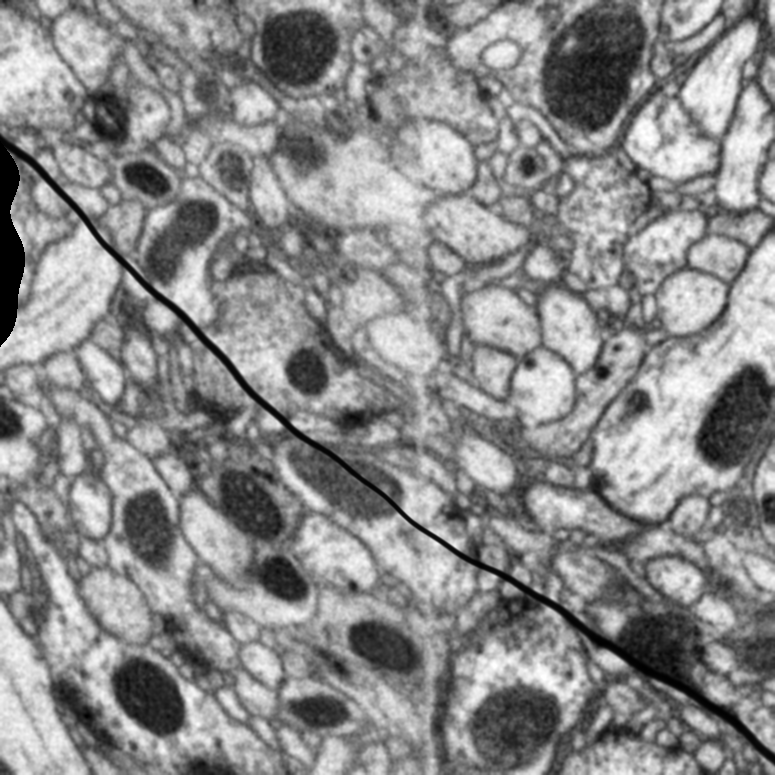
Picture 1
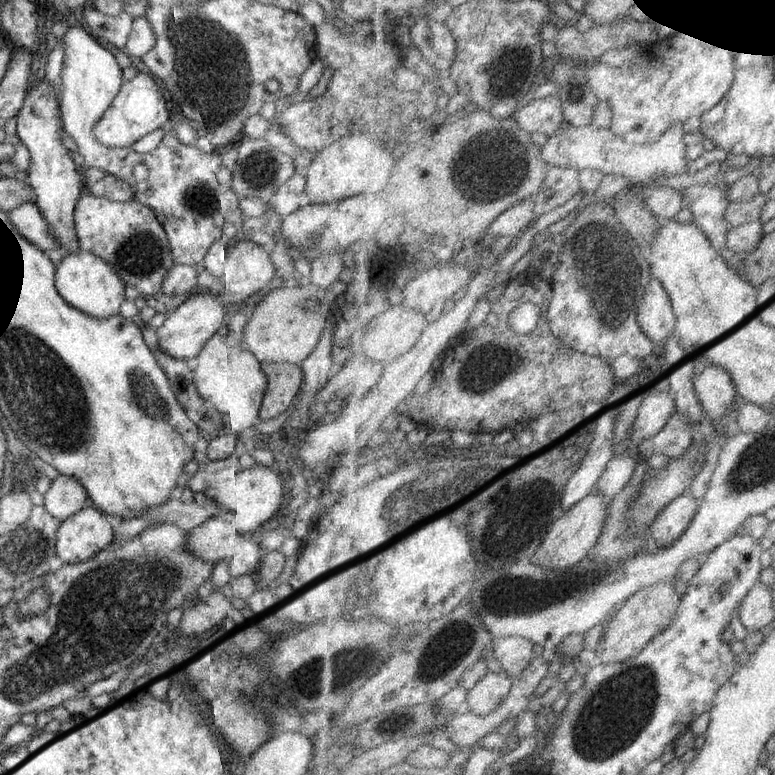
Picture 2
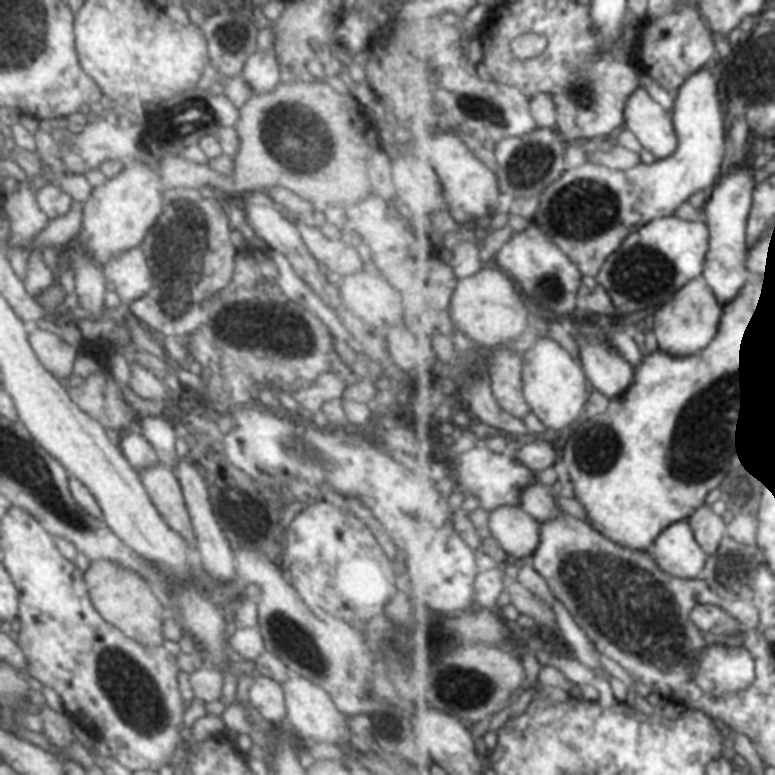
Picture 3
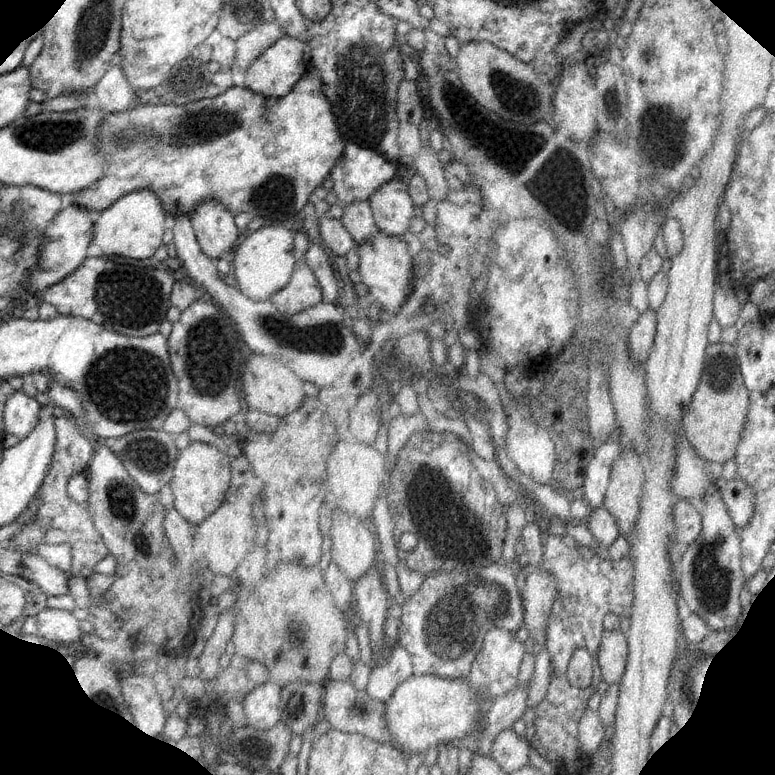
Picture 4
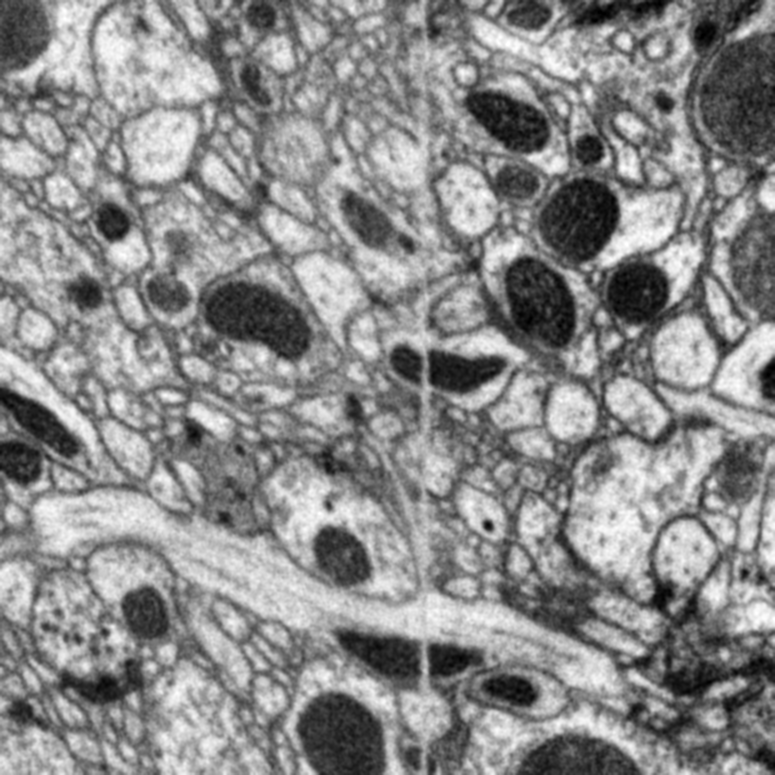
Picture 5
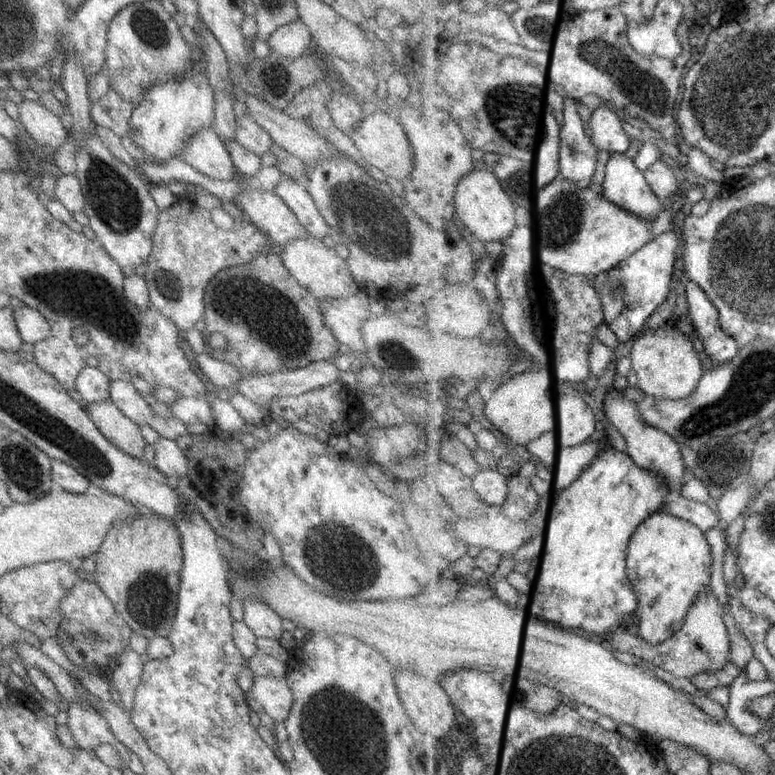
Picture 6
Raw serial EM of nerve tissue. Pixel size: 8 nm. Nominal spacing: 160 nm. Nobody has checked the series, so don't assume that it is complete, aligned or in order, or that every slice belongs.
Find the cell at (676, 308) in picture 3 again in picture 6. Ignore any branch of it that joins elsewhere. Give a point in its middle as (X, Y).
(664, 359)

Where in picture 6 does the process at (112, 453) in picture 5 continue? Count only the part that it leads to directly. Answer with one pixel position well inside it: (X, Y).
(124, 435)

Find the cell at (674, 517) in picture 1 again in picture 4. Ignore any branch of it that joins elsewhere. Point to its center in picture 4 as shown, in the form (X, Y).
(248, 45)

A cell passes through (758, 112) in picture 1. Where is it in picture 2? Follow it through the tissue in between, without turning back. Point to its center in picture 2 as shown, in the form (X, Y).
(51, 173)

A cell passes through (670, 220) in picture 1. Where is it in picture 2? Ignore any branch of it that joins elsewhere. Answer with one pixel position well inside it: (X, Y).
(127, 236)

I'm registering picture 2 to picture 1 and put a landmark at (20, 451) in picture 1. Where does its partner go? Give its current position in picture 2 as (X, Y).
(747, 481)

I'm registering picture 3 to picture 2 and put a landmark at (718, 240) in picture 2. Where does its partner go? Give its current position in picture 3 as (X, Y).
(76, 208)

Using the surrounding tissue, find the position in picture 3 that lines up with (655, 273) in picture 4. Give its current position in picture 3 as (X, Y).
(265, 657)

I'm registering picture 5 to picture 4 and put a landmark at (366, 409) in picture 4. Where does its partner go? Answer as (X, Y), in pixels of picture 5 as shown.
(389, 357)

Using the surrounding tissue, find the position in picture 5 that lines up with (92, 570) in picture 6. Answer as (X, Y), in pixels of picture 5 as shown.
(87, 570)

